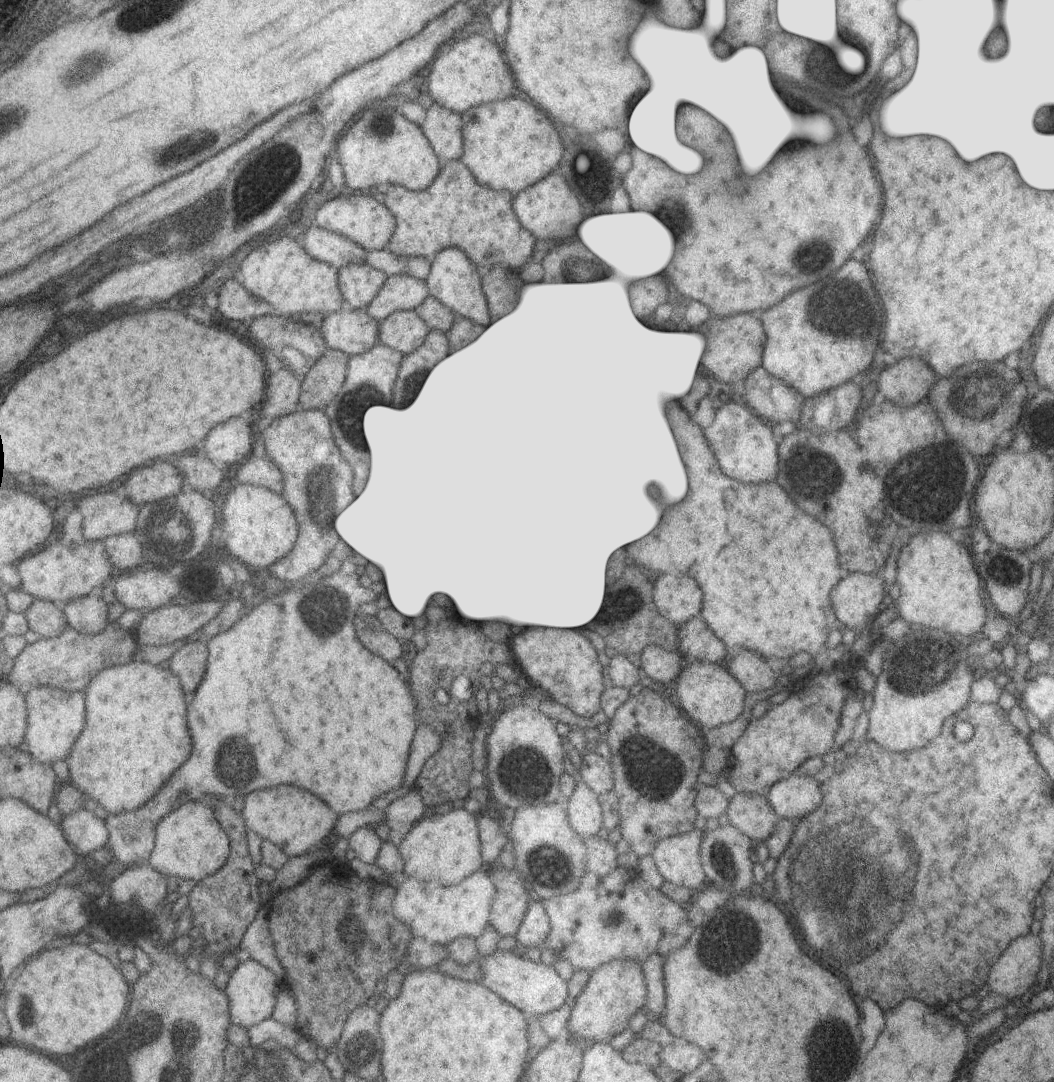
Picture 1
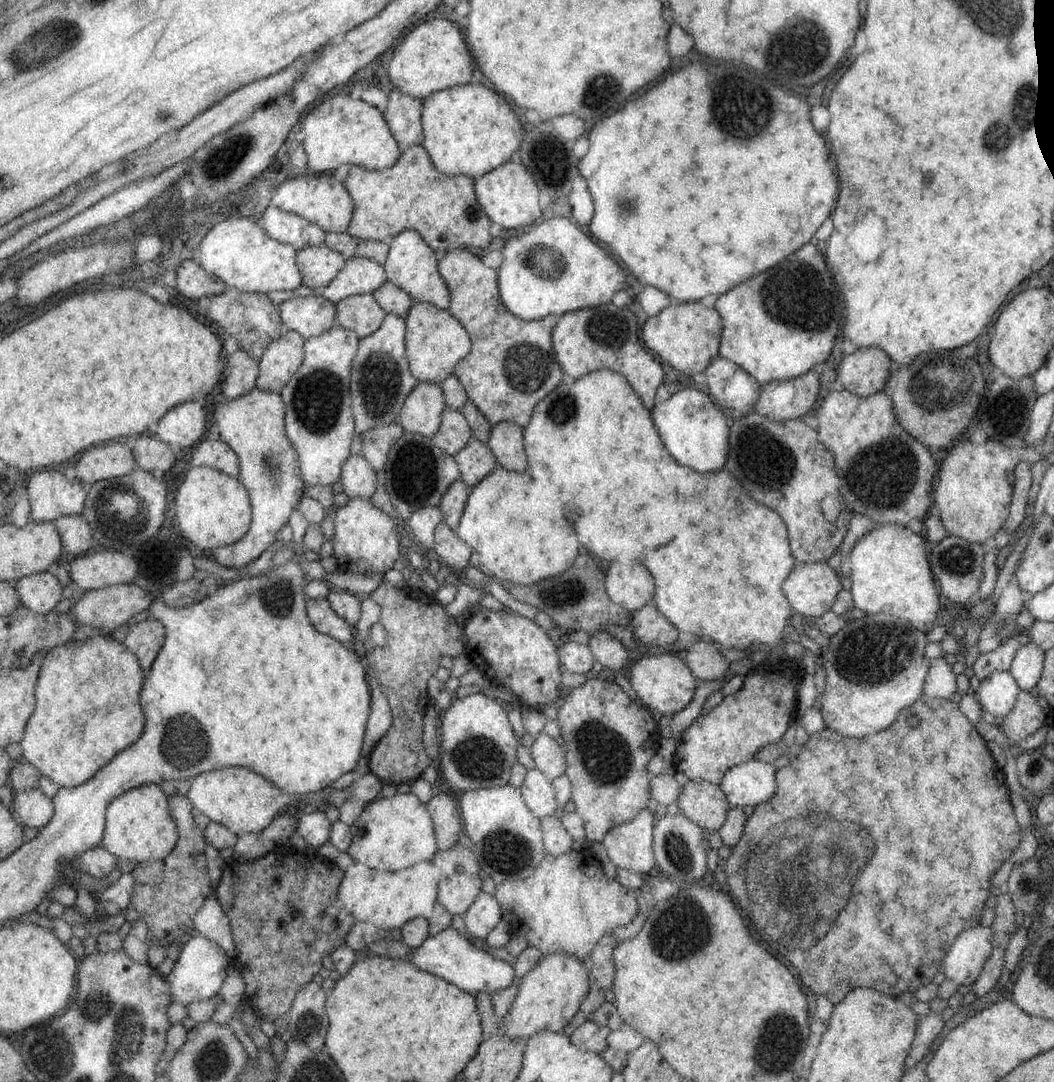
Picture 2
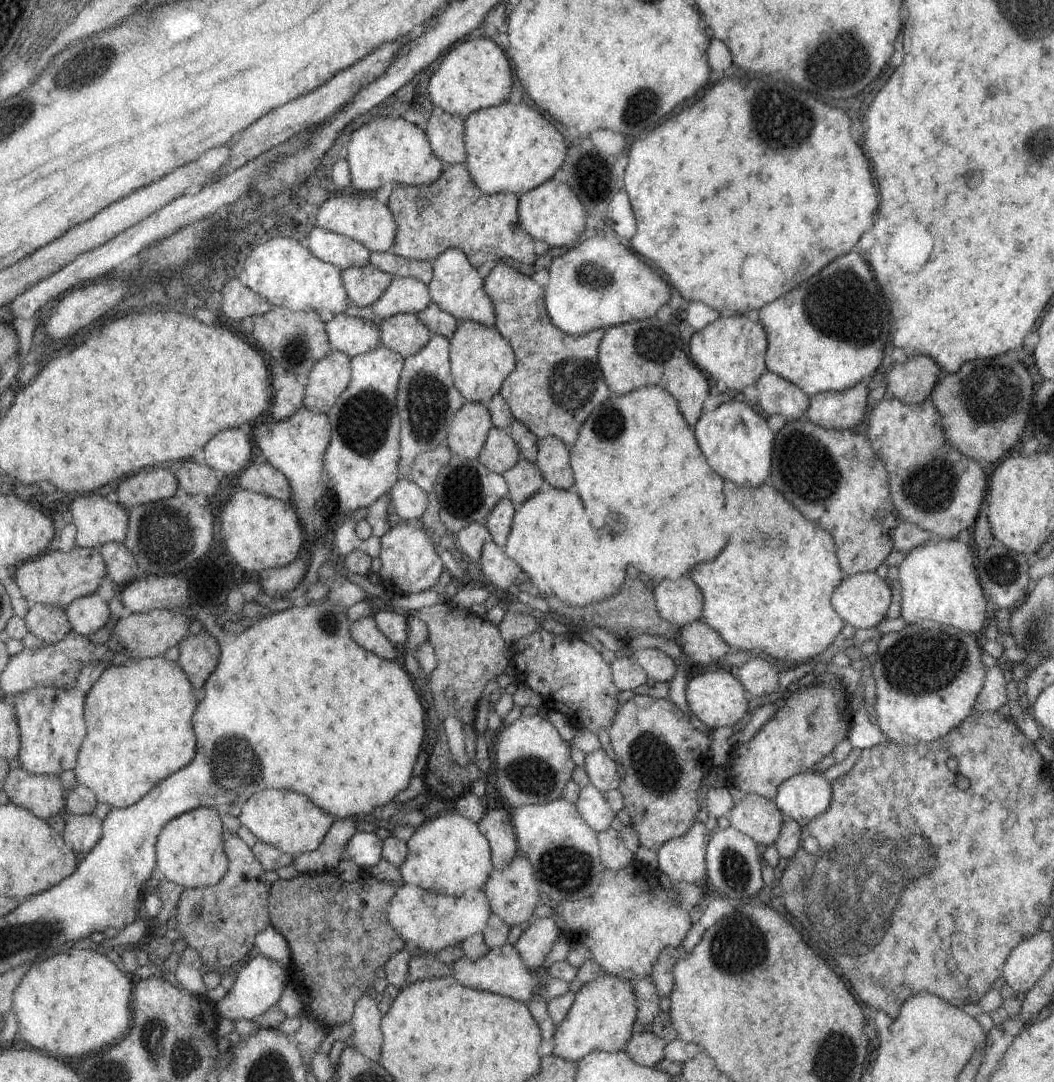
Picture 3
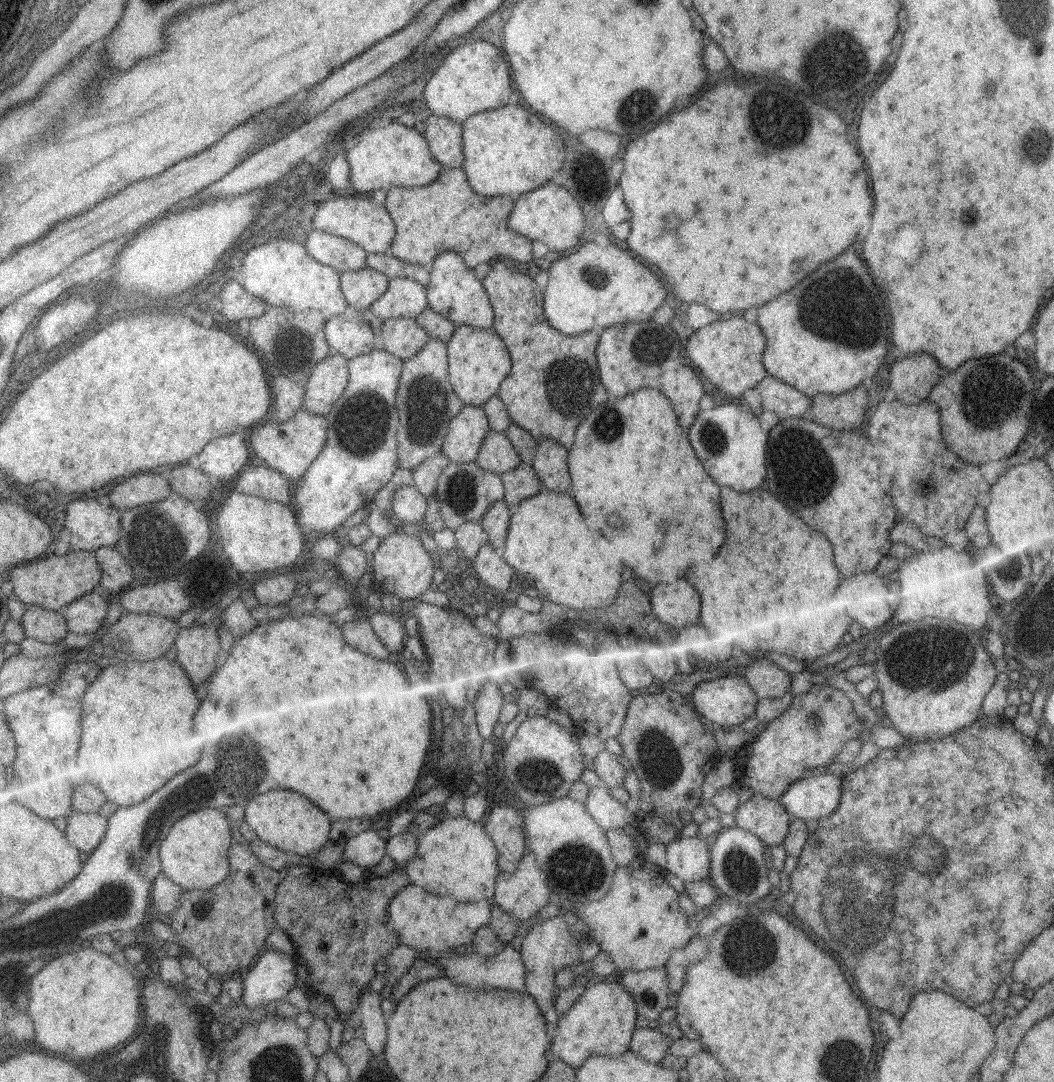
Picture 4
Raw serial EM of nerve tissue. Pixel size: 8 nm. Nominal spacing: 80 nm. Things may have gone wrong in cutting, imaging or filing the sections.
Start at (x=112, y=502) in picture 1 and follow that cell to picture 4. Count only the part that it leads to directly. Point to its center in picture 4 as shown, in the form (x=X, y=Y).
(x=91, y=526)

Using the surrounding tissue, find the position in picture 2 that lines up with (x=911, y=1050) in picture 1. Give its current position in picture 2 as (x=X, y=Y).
(x=856, y=1039)

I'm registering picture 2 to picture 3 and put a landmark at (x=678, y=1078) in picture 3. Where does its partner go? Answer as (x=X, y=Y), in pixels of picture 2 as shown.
(x=623, y=1064)

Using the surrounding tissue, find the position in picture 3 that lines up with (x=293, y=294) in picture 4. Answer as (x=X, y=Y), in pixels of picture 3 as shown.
(x=297, y=293)

